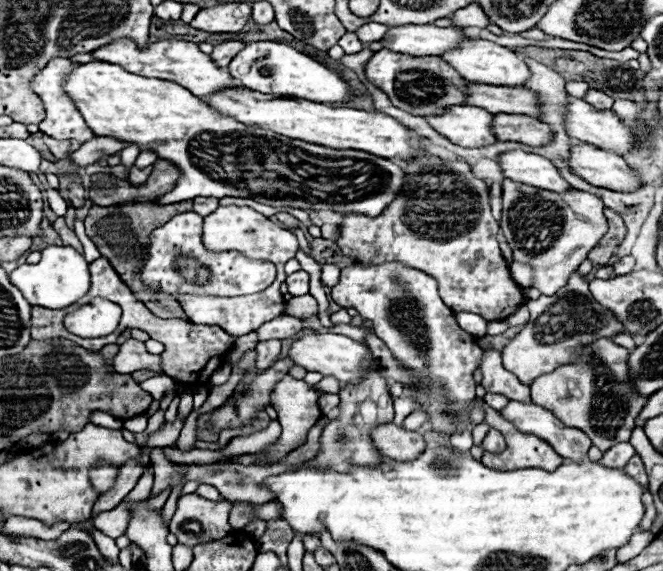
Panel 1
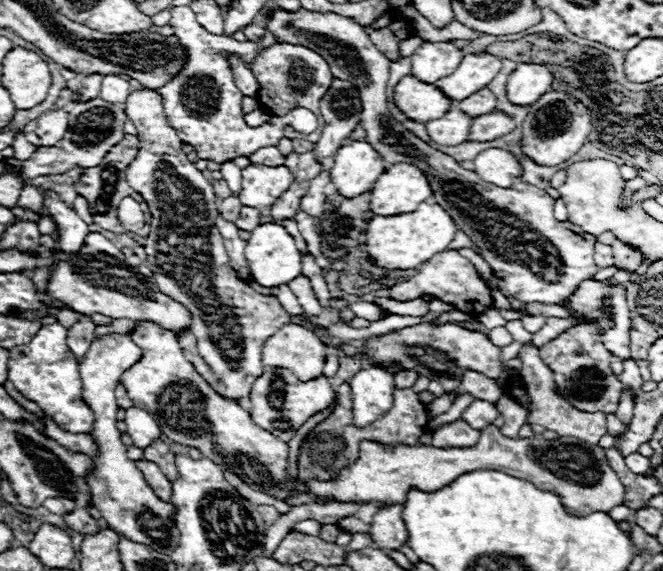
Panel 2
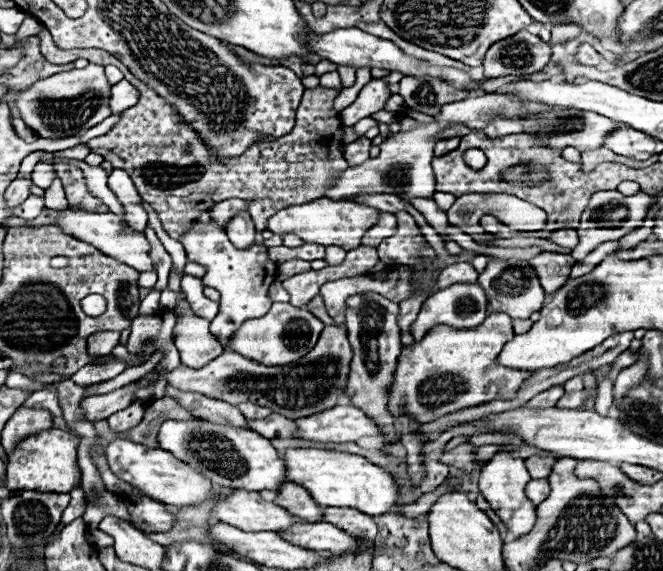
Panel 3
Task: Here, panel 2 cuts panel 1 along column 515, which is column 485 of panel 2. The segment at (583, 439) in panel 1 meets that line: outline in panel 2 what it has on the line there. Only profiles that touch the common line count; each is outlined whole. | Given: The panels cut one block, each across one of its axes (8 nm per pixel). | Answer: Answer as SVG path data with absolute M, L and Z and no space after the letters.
M474 400L464 412L462 412L462 420L468 422L472 428L476 430L482 430L484 426L492 424L494 418L498 416L498 410L494 404L488 404L484 400Z

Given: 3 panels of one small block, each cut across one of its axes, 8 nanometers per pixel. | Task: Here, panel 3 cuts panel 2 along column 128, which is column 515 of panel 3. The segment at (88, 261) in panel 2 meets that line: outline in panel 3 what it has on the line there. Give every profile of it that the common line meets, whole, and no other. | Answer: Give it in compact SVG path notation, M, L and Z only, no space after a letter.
M490 262L486 270L480 274L478 284L484 288L486 298L488 298L488 308L486 312L506 312L512 318L526 320L530 318L532 312L538 312L544 304L544 290L536 278L536 272L528 264L520 266L508 266L506 262Z

